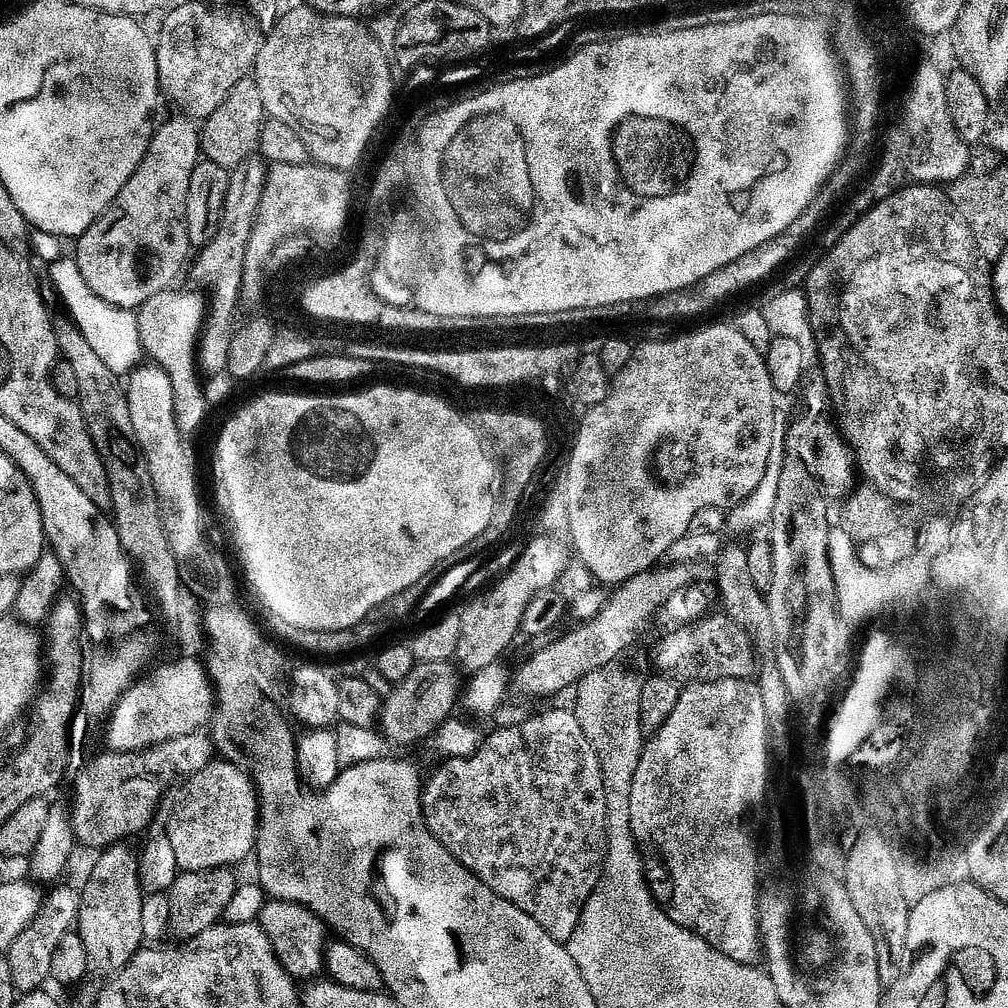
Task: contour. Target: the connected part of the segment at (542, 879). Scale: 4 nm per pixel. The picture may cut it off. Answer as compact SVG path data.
M560 708L557 712L548 712L545 716L536 715L530 718L527 723L517 728L493 731L493 736L489 735L481 744L476 755L468 757L467 760L457 760L447 765L449 776L445 778L444 785L436 792L436 797L424 809L424 821L428 823L428 828L446 846L450 854L466 870L470 870L494 894L506 898L518 910L530 914L546 934L550 934L556 940L567 942L578 930L580 919L584 913L584 907L590 902L590 898L600 887L600 881L604 879L604 863L608 857L608 799L606 798L606 786L604 785L604 775L600 765L600 756L596 753L591 742L586 738L586 734L580 725L580 717L575 711L567 712Z

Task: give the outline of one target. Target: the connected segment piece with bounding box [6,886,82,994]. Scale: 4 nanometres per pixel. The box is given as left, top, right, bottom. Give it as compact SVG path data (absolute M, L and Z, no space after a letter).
M56 886L49 891L53 892L49 894L44 909L37 916L35 913L31 917L28 928L14 941L6 955L17 993L27 994L41 991L47 985L44 983L52 980L56 951L63 946L69 936L77 931L80 922L81 893L77 889L75 892L72 888L62 887Z

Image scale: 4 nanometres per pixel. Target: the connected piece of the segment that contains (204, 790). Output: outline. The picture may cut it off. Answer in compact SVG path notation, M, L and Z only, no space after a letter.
M209 767L207 772L191 777L192 789L184 805L173 814L172 825L166 828L181 873L232 868L247 856L249 859L256 846L258 798L253 787L234 769L216 767Z

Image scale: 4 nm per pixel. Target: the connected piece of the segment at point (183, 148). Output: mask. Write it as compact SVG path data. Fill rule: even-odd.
M183 114L177 117L177 120L168 120L153 131L148 153L142 158L134 178L130 178L116 199L114 207L105 212L85 236L75 241L74 259L78 270L82 270L82 278L86 278L86 286L114 308L139 310L156 294L168 292L171 284L179 278L184 263L189 263L188 252L193 251L186 226L186 194L190 194L190 178L202 160L201 129L197 121Z

